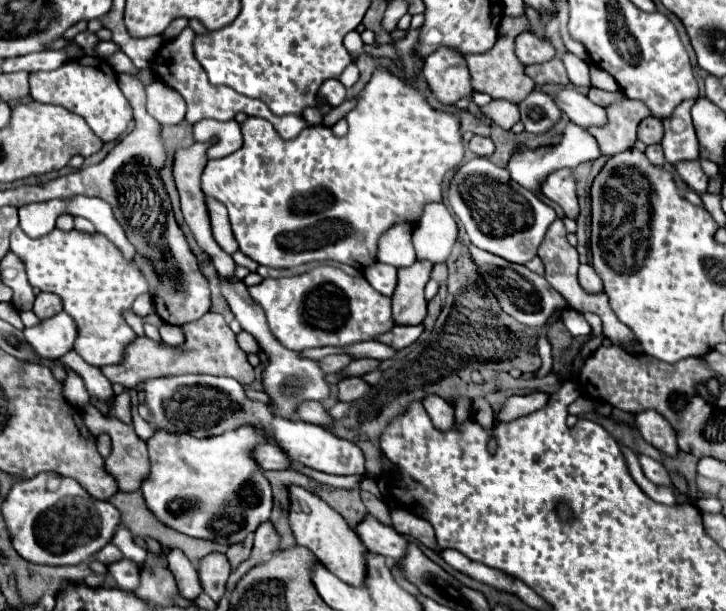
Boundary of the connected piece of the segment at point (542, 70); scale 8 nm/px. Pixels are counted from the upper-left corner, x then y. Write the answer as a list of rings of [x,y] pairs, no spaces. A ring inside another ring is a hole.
[[[552,58],[548,62],[542,64],[534,64],[526,68],[526,74],[536,82],[536,84],[558,84],[558,86],[566,86],[570,80],[566,76],[564,64],[560,62],[560,58]]]

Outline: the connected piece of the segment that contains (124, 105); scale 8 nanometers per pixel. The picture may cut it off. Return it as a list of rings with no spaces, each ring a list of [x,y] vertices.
[[[83,55],[52,72],[30,74],[30,96],[42,104],[58,104],[70,112],[80,114],[102,142],[116,140],[133,119],[132,108],[118,88],[116,74],[104,59]]]

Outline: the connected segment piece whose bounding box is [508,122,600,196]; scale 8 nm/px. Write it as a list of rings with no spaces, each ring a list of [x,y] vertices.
[[[568,124],[566,126],[566,132],[564,132],[564,138],[558,146],[544,146],[544,148],[536,148],[536,150],[520,150],[518,154],[512,156],[510,164],[508,164],[508,172],[512,176],[512,180],[516,180],[518,184],[522,184],[526,190],[534,192],[536,196],[540,196],[540,184],[544,182],[544,178],[548,174],[552,174],[554,170],[560,170],[560,168],[570,168],[574,170],[582,162],[590,162],[594,158],[598,158],[598,144],[596,140],[580,126],[576,124]]]

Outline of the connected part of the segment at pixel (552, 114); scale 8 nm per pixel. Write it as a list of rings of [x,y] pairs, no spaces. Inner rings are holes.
[[[534,90],[532,94],[528,94],[518,104],[518,110],[520,110],[520,122],[524,124],[524,130],[532,134],[548,132],[560,120],[562,114],[560,108],[552,102],[552,98],[542,90]]]

